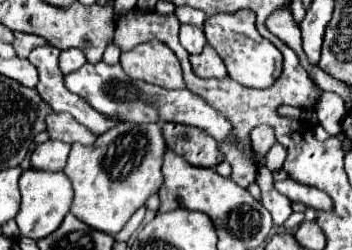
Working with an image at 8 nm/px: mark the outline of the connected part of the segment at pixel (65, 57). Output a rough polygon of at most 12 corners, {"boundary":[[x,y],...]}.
{"boundary":[[78,49],[60,53],[64,75],[80,69],[86,57]]}

